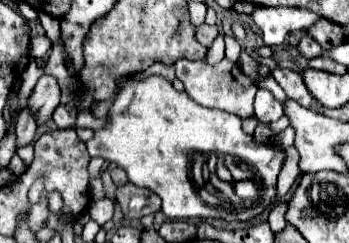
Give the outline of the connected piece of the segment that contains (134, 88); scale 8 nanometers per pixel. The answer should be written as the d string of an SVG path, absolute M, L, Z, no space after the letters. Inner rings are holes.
M126 76L124 82L118 78L116 82L118 98L112 104L108 116L110 124L102 130L96 130L94 136L86 142L88 154L100 156L104 160L116 162L120 168L128 172L132 184L140 188L148 188L162 198L162 212L170 220L252 220L266 212L276 202L276 180L286 160L286 152L276 146L258 144L252 136L242 130L242 118L236 114L204 108L196 104L186 92L178 92L168 80L162 76L150 76L146 80L138 80L134 76ZM192 154L216 154L216 156L236 156L250 164L258 176L258 182L264 186L262 194L262 208L260 212L242 212L242 214L216 214L224 208L208 206L194 188L190 168L192 168Z

